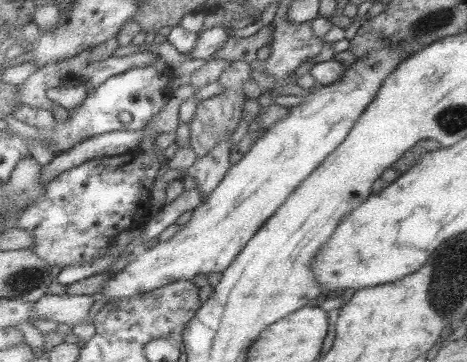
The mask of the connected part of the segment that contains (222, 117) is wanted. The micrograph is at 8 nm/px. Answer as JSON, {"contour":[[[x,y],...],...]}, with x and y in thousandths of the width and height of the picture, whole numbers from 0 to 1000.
{"contour":[[[501,169],[488,191],[475,202],[471,227],[484,243],[480,257],[458,268],[433,276],[420,290],[418,315],[405,343],[409,362],[407,401],[415,409],[422,428],[430,436],[458,417],[478,384],[490,384],[490,376],[510,356],[518,323],[522,323],[522,290],[531,268],[520,254],[522,224],[537,218],[535,199],[540,185],[531,169]]]}

